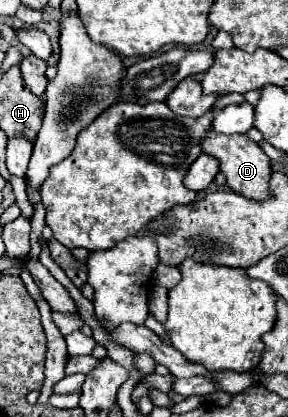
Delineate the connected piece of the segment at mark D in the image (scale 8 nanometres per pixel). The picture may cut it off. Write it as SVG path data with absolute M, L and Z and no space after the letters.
M213 128L207 130L207 134L199 142L201 150L221 162L221 174L227 178L227 184L233 192L245 194L251 200L263 200L267 196L269 176L271 176L271 162L261 150L257 142L253 142L247 134L221 134Z

